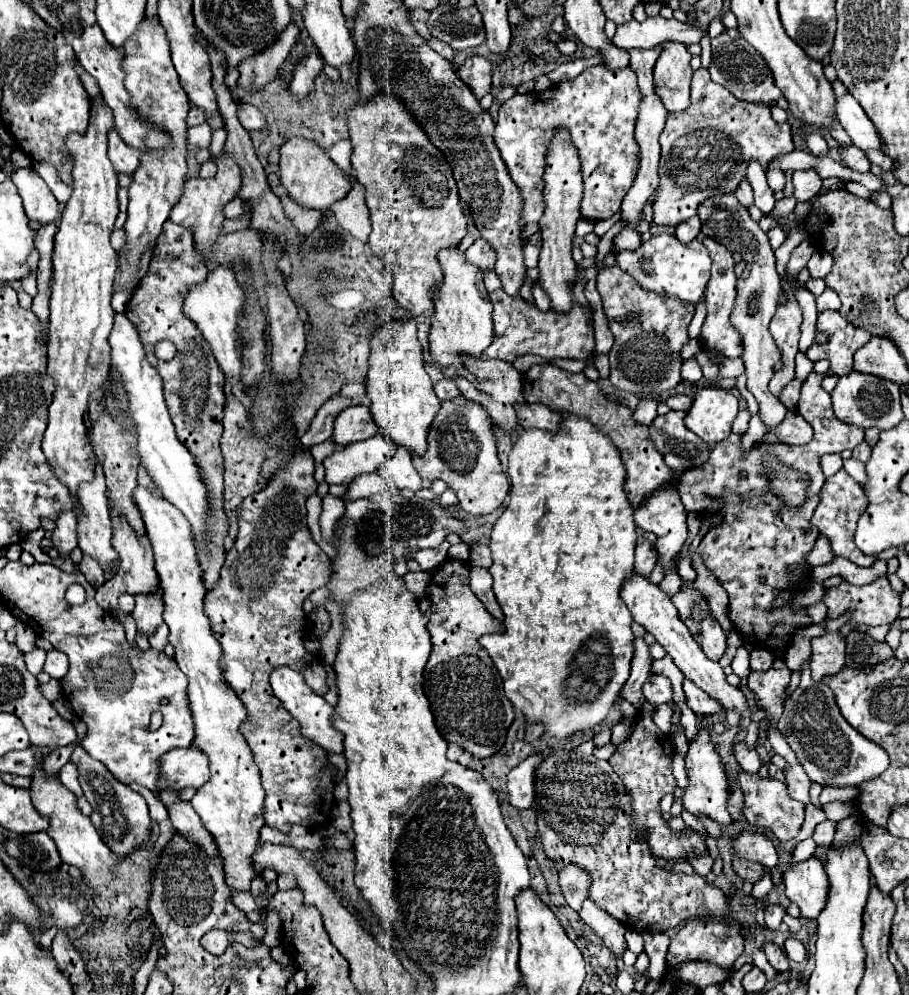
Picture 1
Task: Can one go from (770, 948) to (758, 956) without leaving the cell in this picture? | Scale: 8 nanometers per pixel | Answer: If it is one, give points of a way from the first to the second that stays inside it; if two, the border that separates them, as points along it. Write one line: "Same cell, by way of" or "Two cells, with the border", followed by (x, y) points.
Two cells, with the border (764, 950), (765, 955), (769, 960), (769, 963), (781, 974), (781, 976)

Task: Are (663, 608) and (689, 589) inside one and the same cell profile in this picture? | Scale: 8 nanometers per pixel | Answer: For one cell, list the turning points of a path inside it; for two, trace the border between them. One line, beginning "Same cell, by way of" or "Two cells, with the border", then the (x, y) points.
Two cells, with the border (671, 597), (675, 607), (678, 609), (679, 617), (689, 628), (691, 635), (697, 640), (703, 653), (709, 659), (719, 662)

